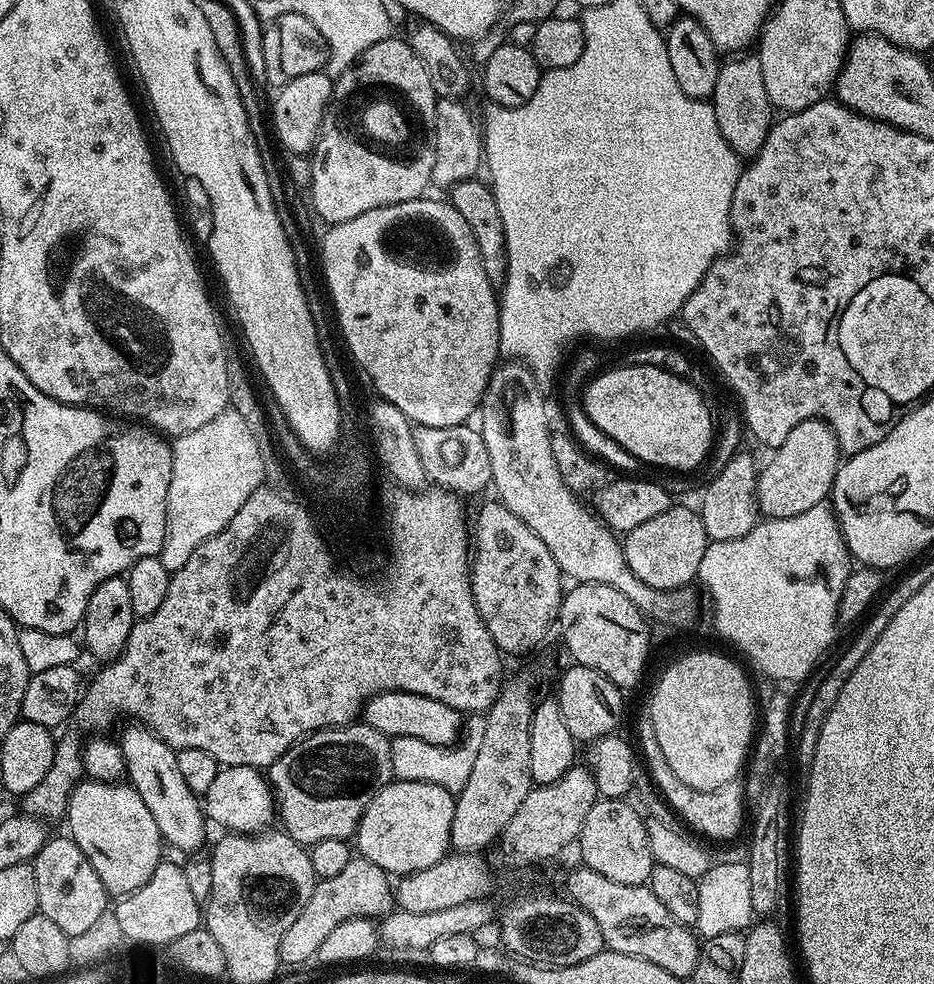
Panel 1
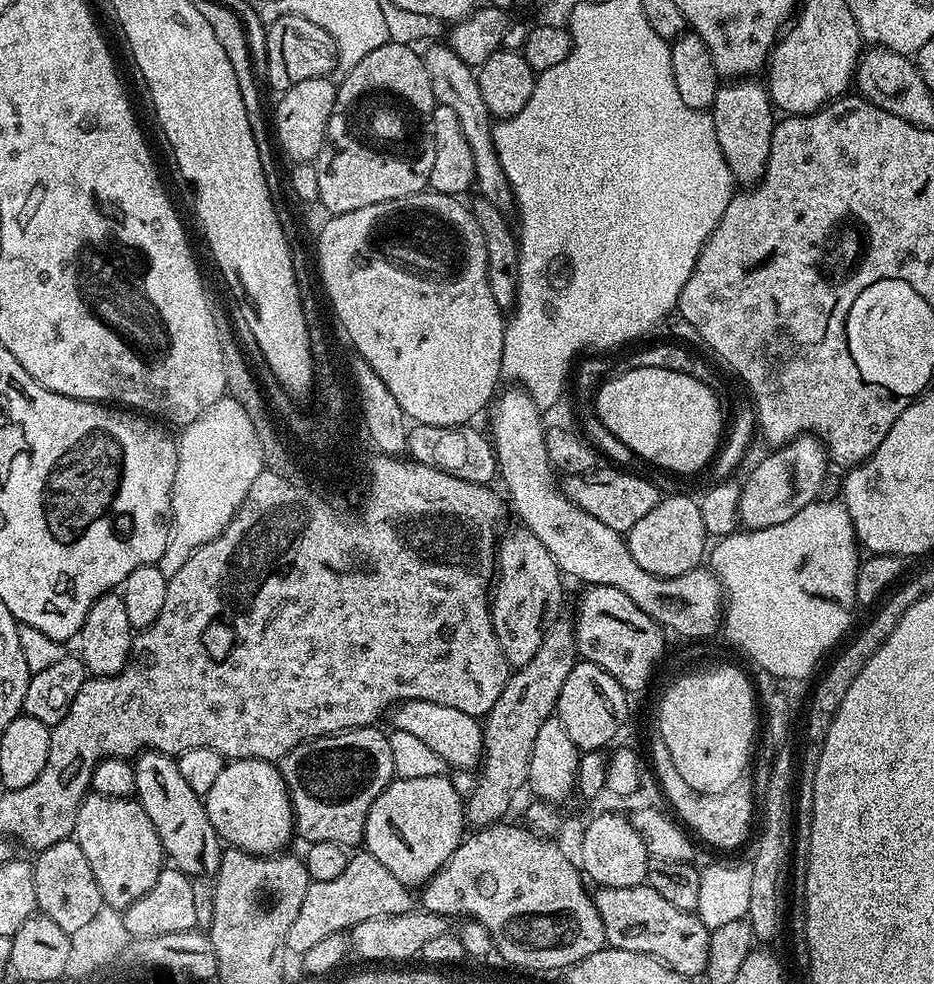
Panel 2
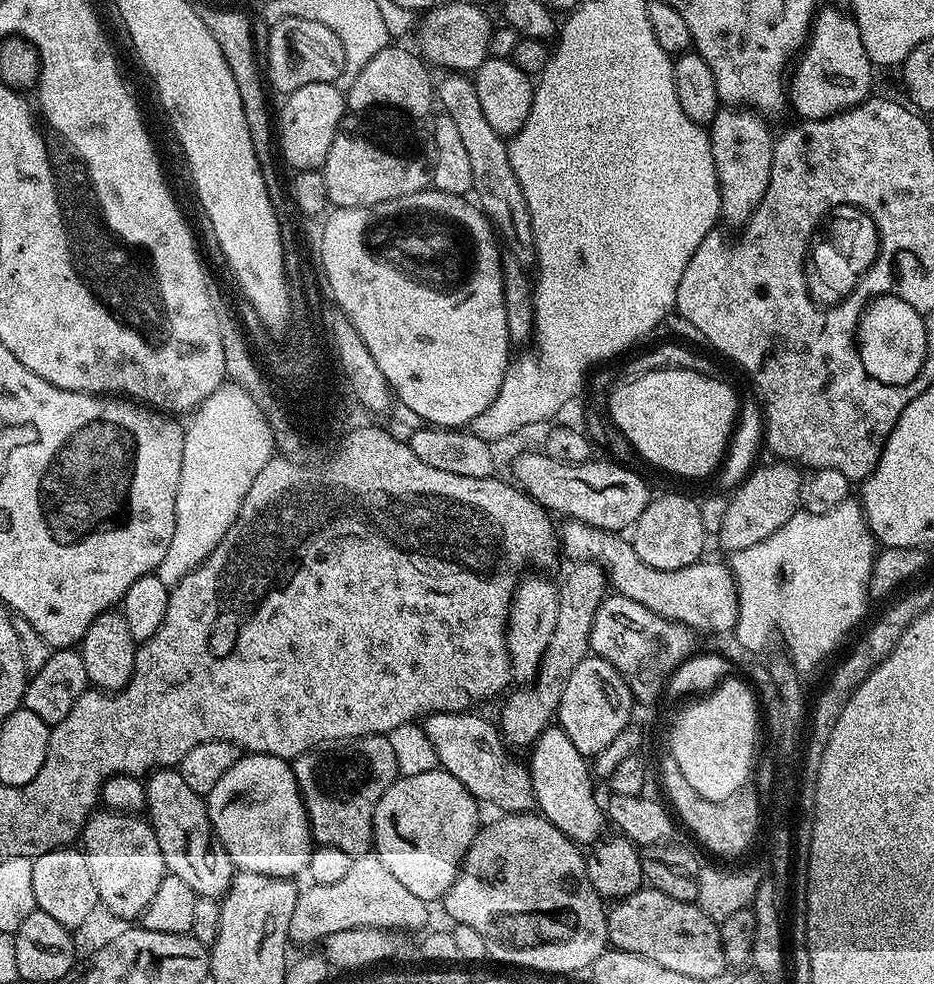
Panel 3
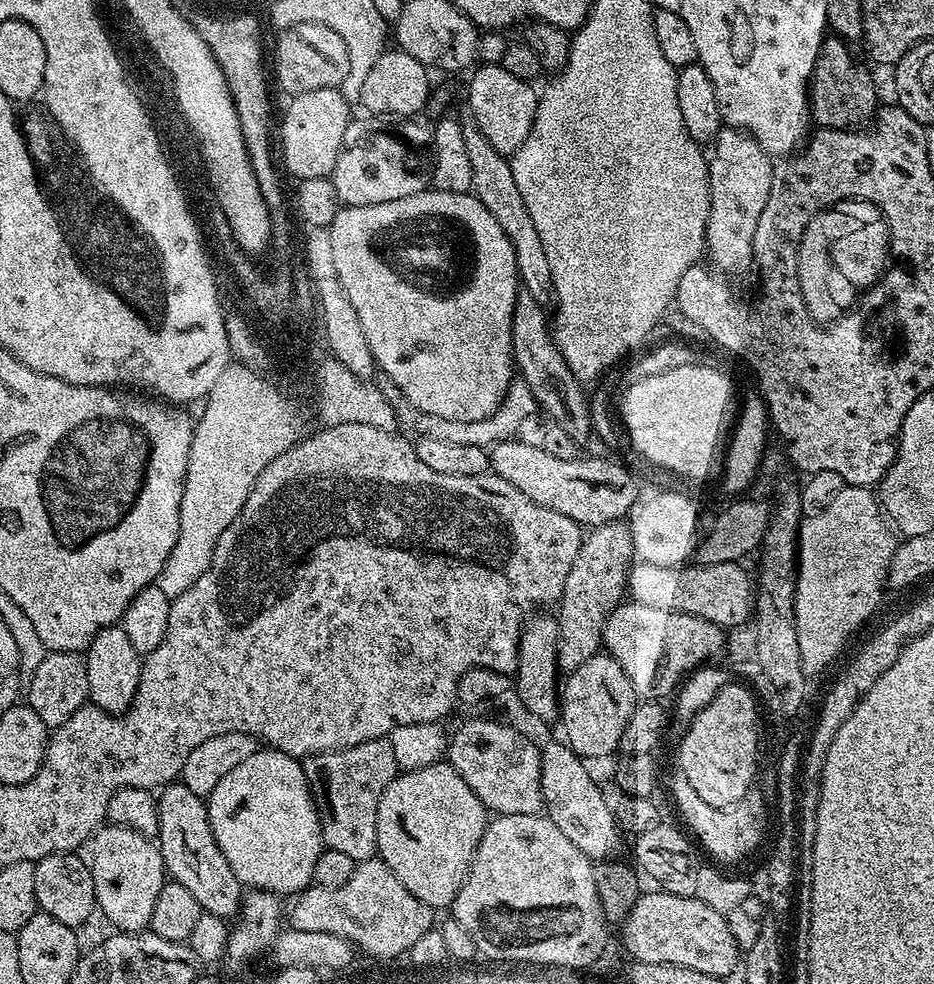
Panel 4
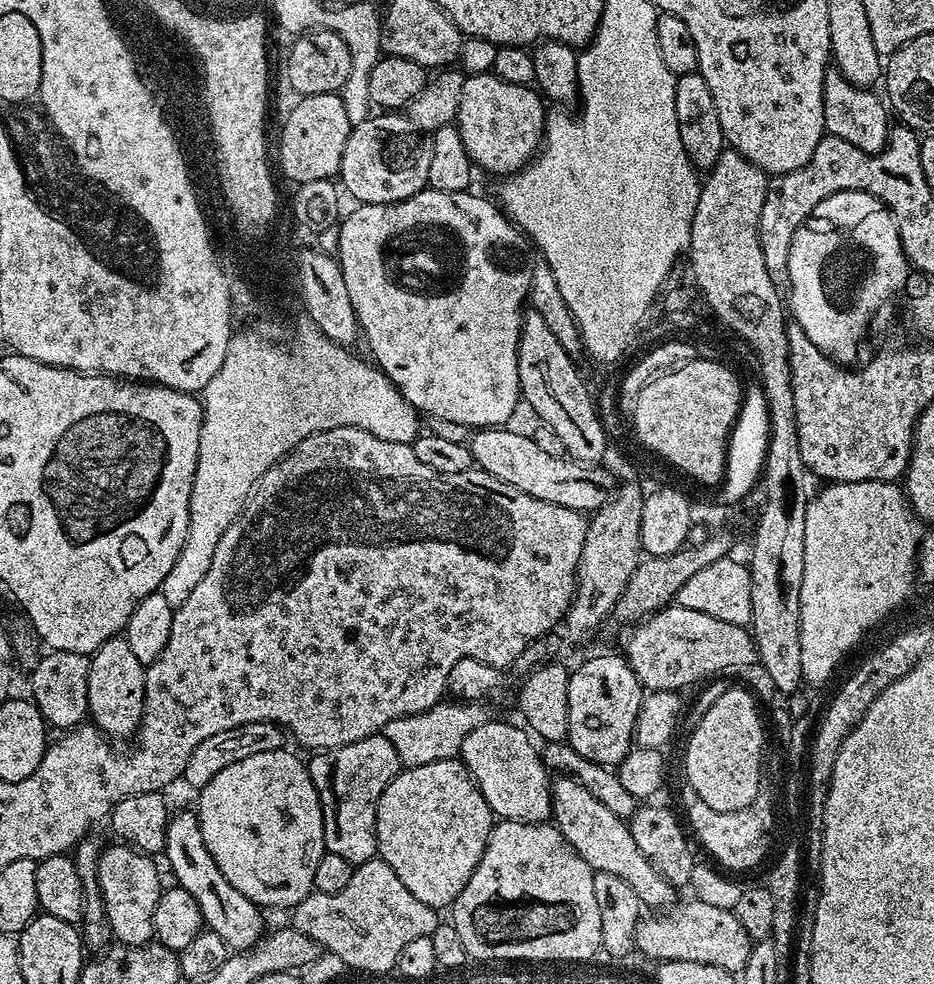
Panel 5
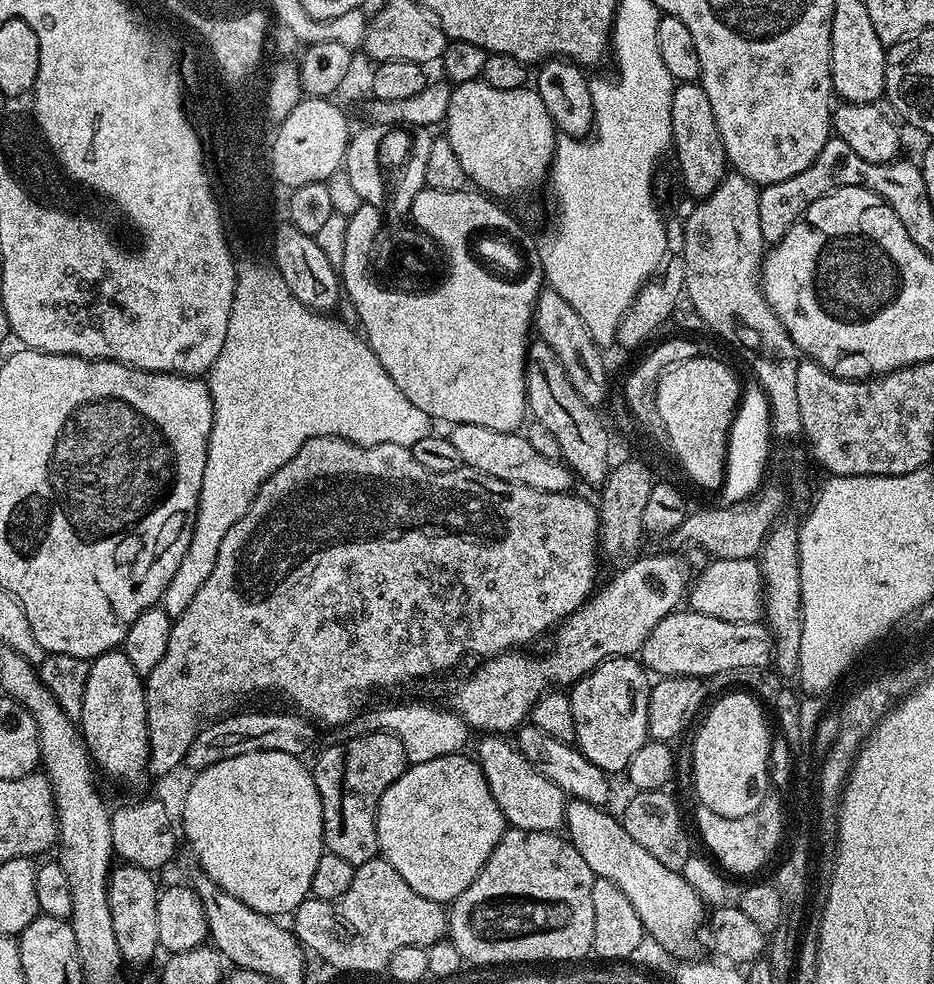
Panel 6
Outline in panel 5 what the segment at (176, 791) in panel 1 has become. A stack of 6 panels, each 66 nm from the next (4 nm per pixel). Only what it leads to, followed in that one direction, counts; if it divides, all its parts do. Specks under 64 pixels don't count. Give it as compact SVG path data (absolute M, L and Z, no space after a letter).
M195 811L180 812L177 816L175 813L169 819L163 855L168 856L168 864L176 875L175 883L185 888L194 897L194 902L198 902L207 931L218 934L222 942L228 944L229 949L240 954L260 943L266 932L264 920L260 917L261 909L254 902L250 902L246 894L234 890L230 882L222 879L218 862L214 862L210 850L206 850L206 842L202 842L200 819L196 817Z

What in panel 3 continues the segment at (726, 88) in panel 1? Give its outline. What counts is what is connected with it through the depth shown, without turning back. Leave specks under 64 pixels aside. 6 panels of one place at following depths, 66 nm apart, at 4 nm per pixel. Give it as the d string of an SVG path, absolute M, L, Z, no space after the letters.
M735 106L721 107L707 129L710 150L714 154L714 170L720 183L720 214L726 221L743 226L754 214L758 202L762 202L762 194L766 194L766 186L770 182L770 166L772 165L772 145L774 132L768 129L769 121L759 112L751 108Z

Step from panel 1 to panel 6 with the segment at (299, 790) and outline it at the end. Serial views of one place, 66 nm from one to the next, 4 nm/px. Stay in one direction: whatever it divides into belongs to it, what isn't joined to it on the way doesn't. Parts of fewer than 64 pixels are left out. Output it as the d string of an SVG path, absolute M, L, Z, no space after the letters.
M366 732L353 735L353 740L332 744L312 768L312 777L322 802L325 849L353 866L377 859L380 851L376 833L376 811L382 794L409 767L406 750L394 734Z

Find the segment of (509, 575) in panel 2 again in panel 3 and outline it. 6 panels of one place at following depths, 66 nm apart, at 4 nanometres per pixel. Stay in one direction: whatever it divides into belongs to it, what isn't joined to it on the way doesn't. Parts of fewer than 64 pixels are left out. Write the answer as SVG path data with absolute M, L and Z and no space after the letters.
M524 578L517 584L516 593L512 595L512 605L508 611L508 633L506 634L513 681L535 681L538 670L540 669L540 663L546 654L546 650L550 646L550 638L554 635L554 626L558 622L559 597L560 593L557 585L555 583L552 585L548 580L528 580L528 578Z

